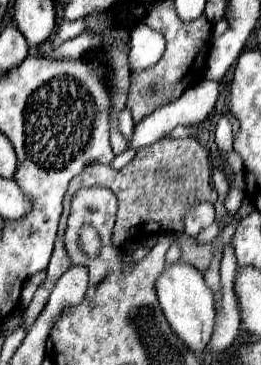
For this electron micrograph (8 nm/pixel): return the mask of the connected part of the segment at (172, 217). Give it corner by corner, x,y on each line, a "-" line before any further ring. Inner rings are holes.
165,137
159,143
153,143
151,147
143,147
129,165
123,167
123,173
155,173
153,181
135,181
135,175
119,175
119,171
107,169
107,165
87,165
71,183
69,183
69,191
63,199
63,215
59,221
59,233
57,233
57,241
55,241
55,249
51,255
51,261
47,265
47,279
39,285
39,289
35,291
33,301
29,303
29,307
25,309
25,329
29,331
29,327
35,323
37,315
43,311
43,307
47,305
47,299
53,291
53,285
57,283
57,279
61,277
59,271
67,271
65,263
59,263
59,255
65,255
65,221
67,221
67,213
69,213
69,205
73,195
81,189
81,187
107,187
115,193
117,197
117,219
115,219
115,227
113,227
113,247
121,247
123,243
131,241
129,237
133,235
149,235
149,233
159,233
159,231
183,231
183,215
187,213
187,207
191,207
191,203
201,203
201,201
209,201
215,203
217,201
217,191
211,185
211,167
209,167
209,159
207,159
207,151
199,145
199,141
193,137
187,139
171,139
-
173,175
181,175
179,181
173,179

